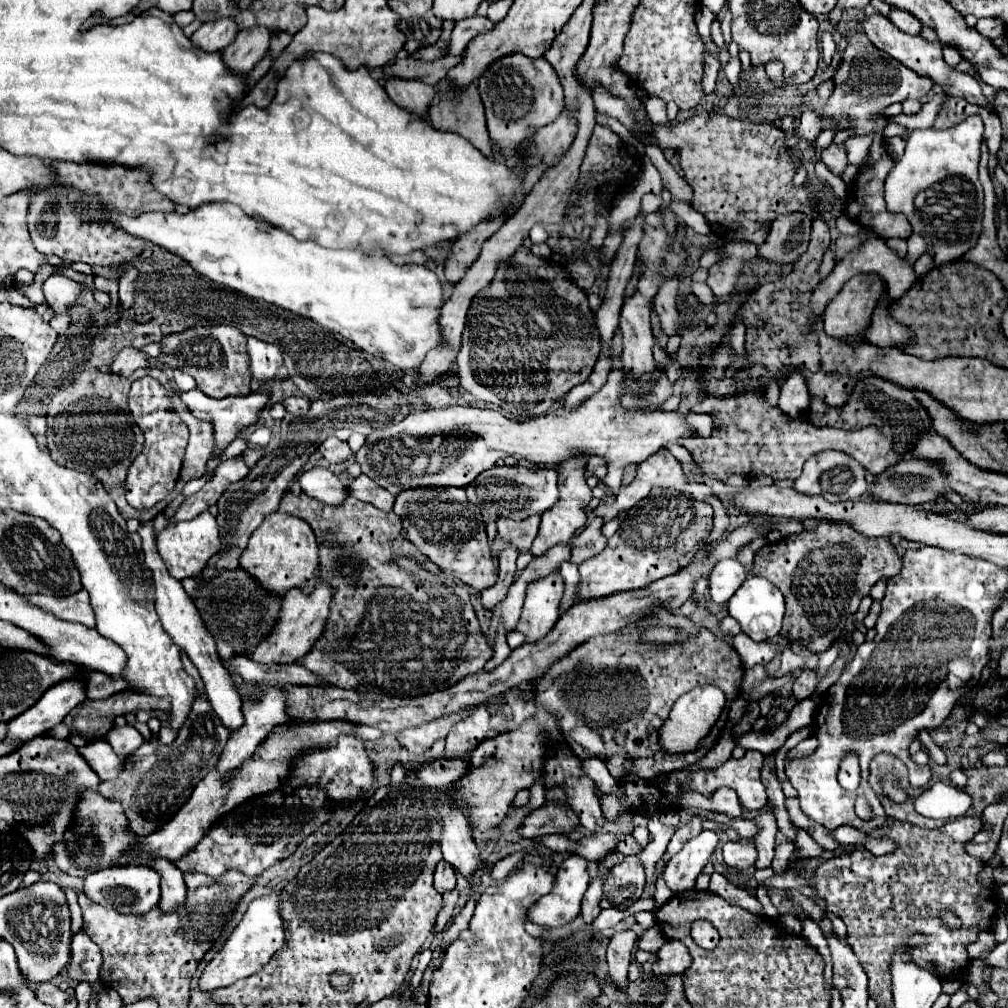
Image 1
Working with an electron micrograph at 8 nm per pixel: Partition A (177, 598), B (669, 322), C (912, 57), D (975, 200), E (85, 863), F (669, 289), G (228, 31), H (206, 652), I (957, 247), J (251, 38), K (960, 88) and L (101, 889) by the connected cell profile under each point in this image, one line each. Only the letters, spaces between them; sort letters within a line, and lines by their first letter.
A H
B F
C K
D I
E
G
J
L

